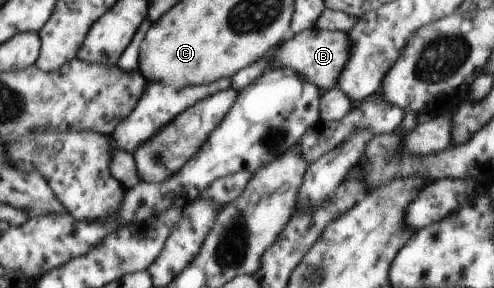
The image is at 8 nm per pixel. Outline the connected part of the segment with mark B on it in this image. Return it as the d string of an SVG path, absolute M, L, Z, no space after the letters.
M313 26L296 35L289 33L283 42L273 48L274 60L270 69L276 67L292 68L303 78L321 87L321 90L332 89L337 86L338 77L350 58L348 32L342 30L319 30Z

